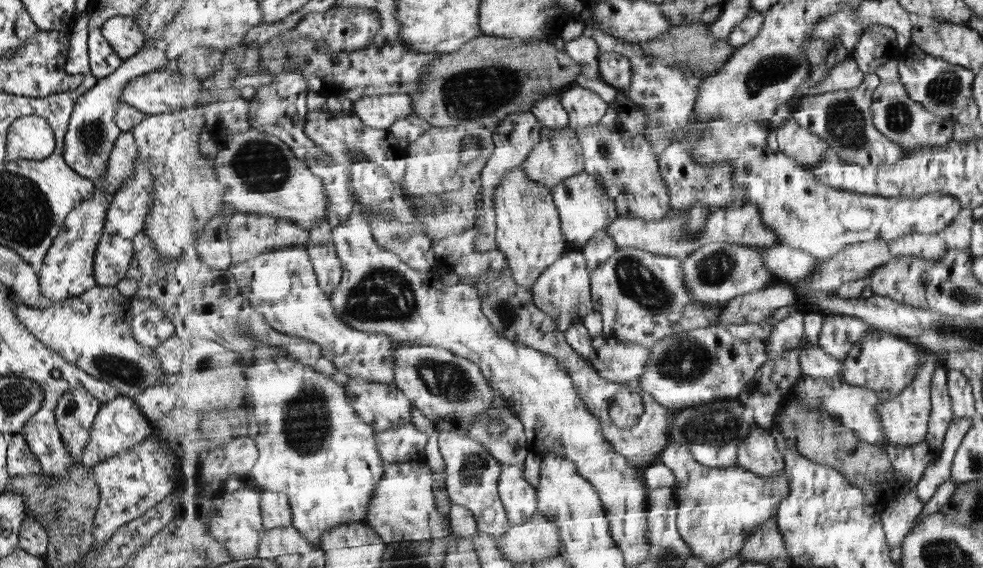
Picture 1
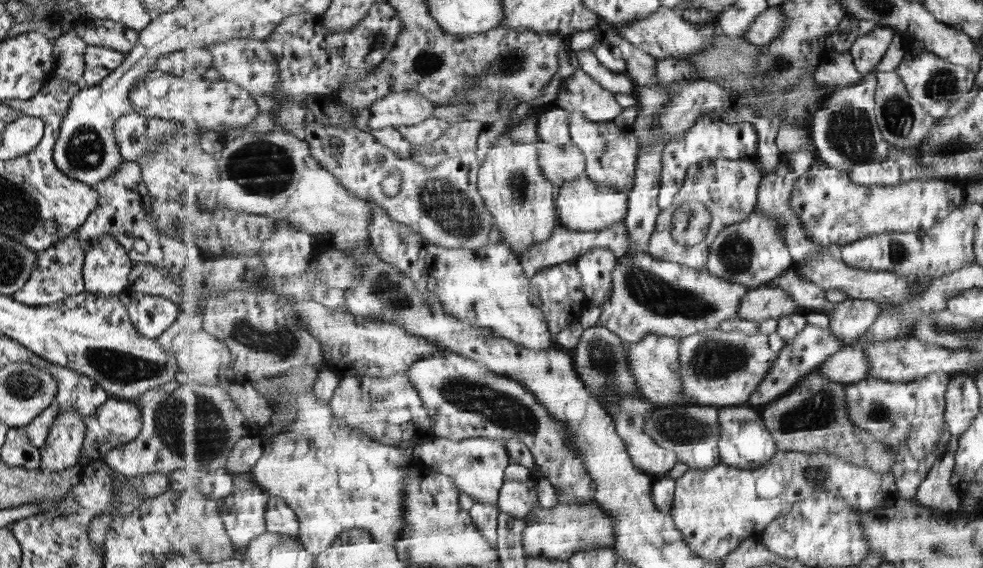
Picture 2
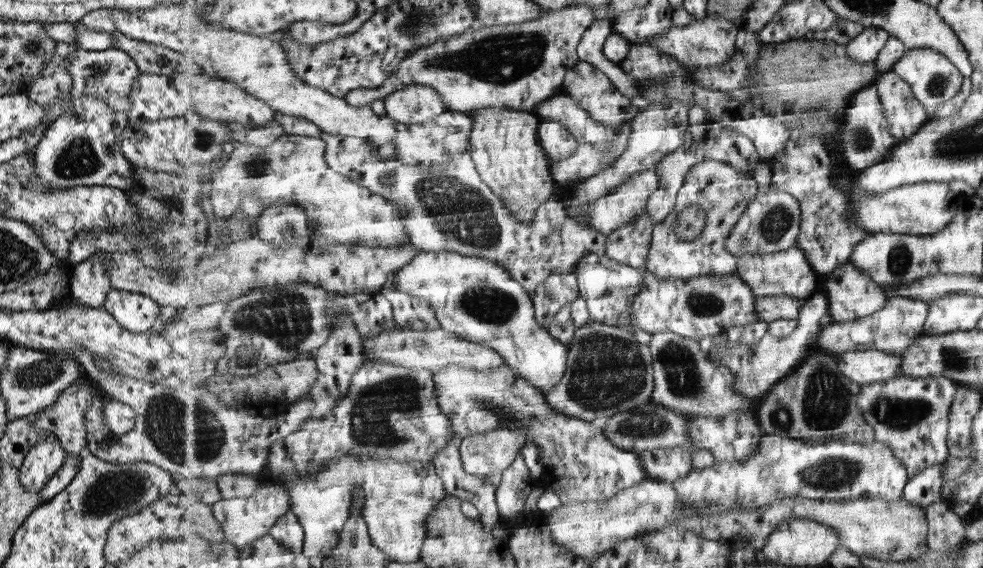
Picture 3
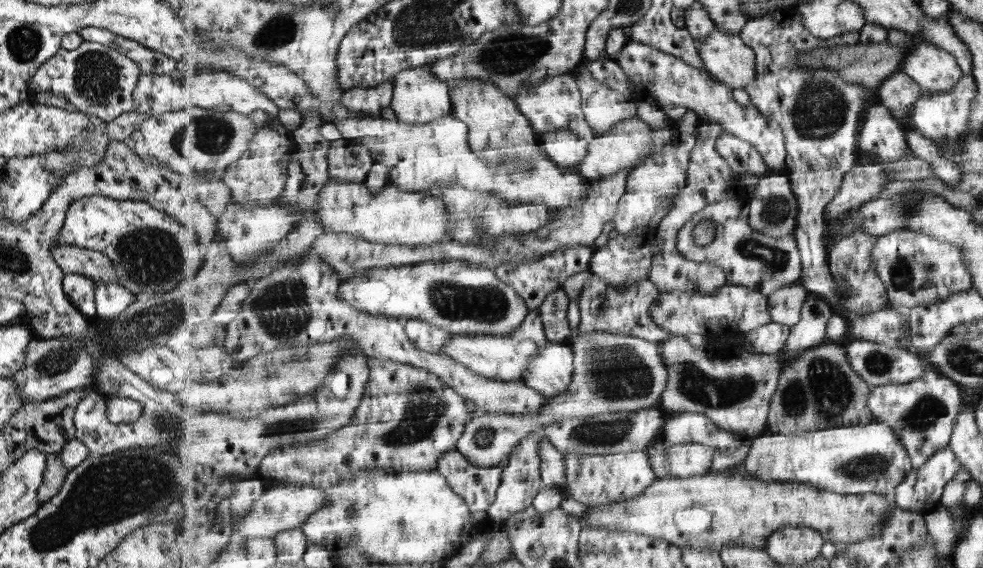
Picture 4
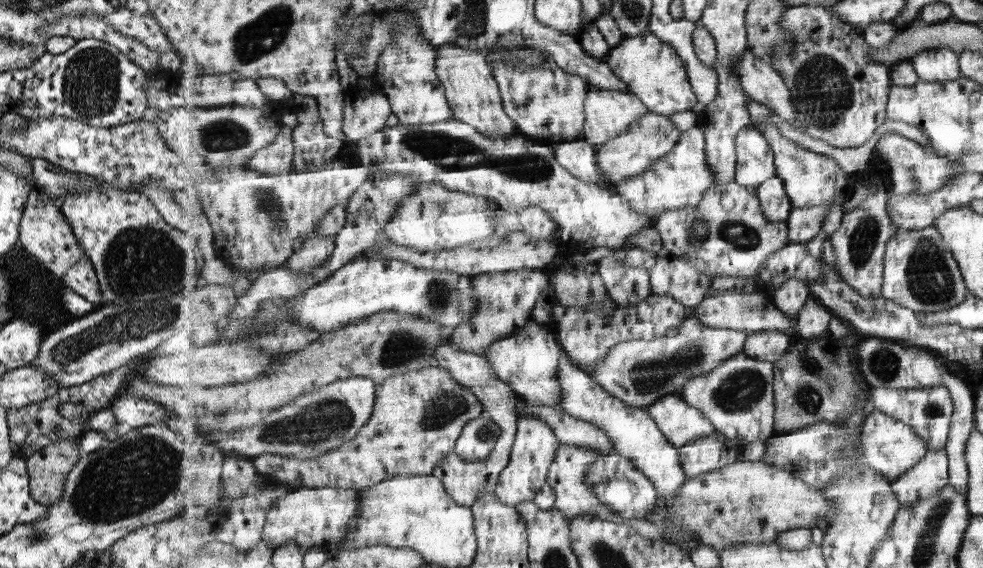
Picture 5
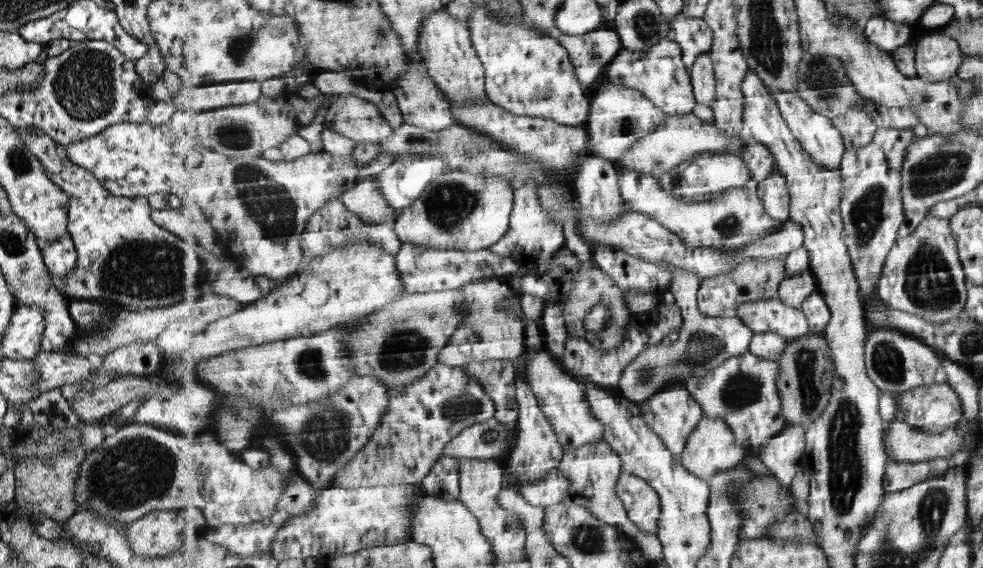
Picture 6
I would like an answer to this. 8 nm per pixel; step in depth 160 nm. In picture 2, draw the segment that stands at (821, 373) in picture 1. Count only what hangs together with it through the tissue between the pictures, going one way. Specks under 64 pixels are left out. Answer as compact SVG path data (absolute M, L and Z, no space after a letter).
M853 347L832 354L818 370L831 380L847 385L869 379L872 362L863 349Z

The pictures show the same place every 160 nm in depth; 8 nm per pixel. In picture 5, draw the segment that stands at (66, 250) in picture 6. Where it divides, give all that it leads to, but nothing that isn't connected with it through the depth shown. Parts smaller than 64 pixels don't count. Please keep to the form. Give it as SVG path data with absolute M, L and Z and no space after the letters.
M85 259L75 263L63 272L60 278L67 288L82 296L95 308L104 306L101 302L101 293L97 286L95 273L89 260Z

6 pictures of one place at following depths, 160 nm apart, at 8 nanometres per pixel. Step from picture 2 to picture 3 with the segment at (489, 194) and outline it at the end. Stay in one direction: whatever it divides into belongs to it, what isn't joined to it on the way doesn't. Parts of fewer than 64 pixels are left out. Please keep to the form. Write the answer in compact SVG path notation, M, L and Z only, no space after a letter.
M511 107L480 108L470 112L474 125L469 135L469 151L483 179L505 202L511 214L524 223L532 223L542 204L552 200L556 180L552 175L551 160L540 145L538 128L542 119L534 112Z

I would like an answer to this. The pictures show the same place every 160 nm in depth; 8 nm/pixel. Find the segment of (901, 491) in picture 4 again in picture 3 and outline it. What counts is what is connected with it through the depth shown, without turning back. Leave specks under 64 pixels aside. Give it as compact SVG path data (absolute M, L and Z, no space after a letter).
M946 464L938 465L919 472L919 475L909 480L904 490L905 500L923 507L941 502L942 491L946 485L945 474L943 474Z

